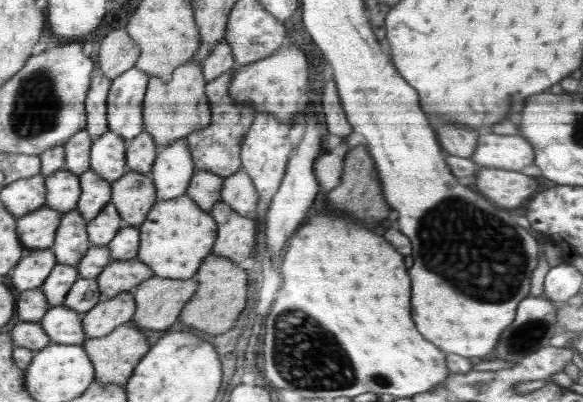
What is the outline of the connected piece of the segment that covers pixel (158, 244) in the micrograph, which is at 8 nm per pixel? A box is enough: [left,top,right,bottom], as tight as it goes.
[136,194,218,279]

